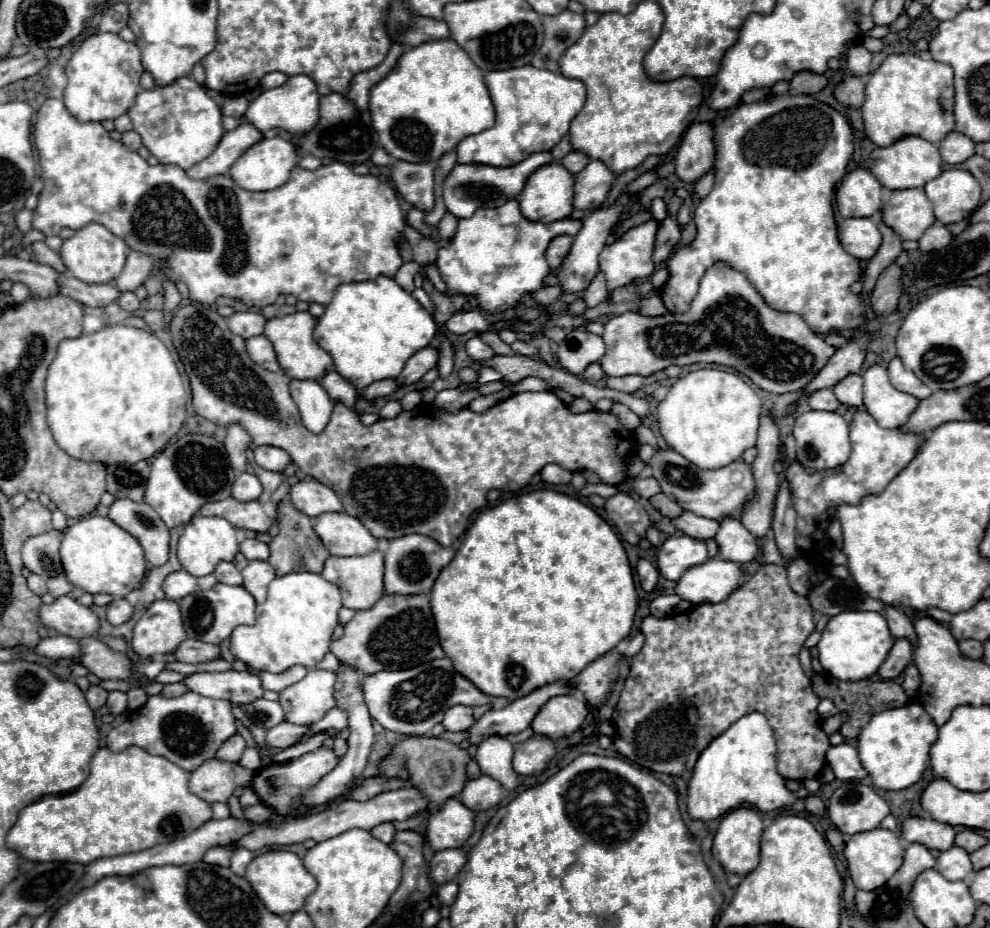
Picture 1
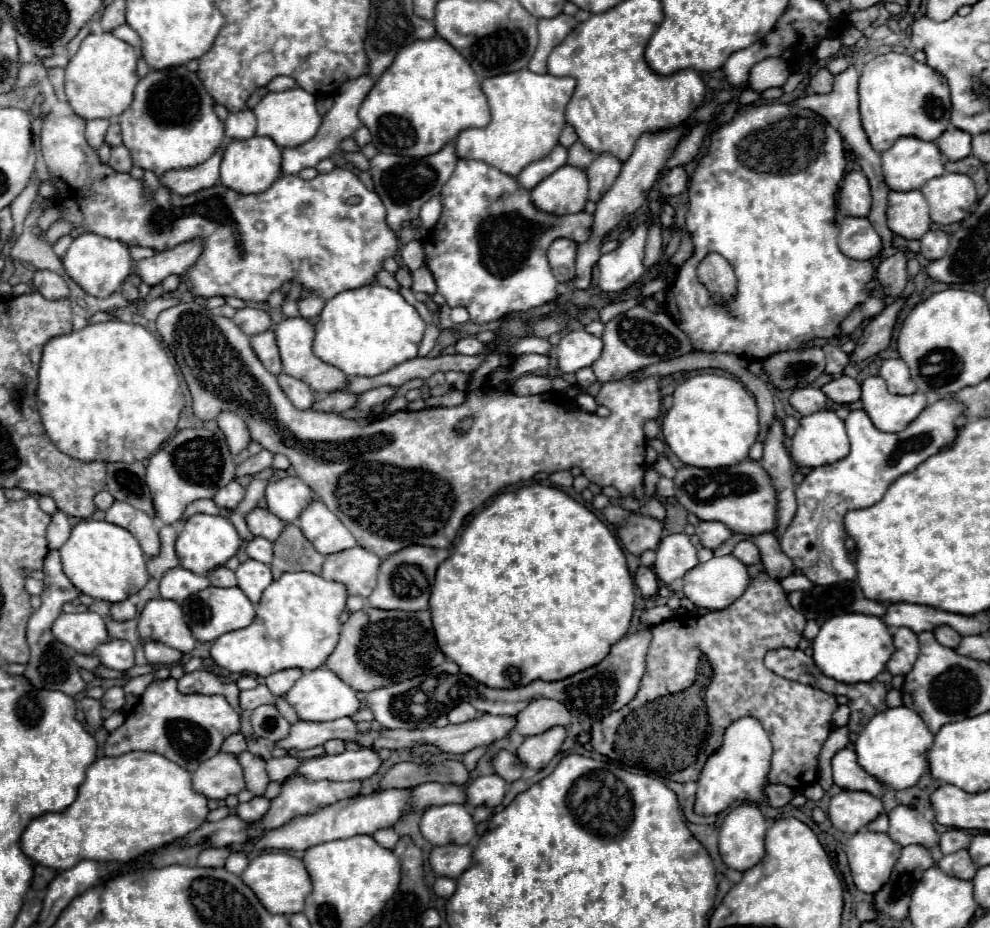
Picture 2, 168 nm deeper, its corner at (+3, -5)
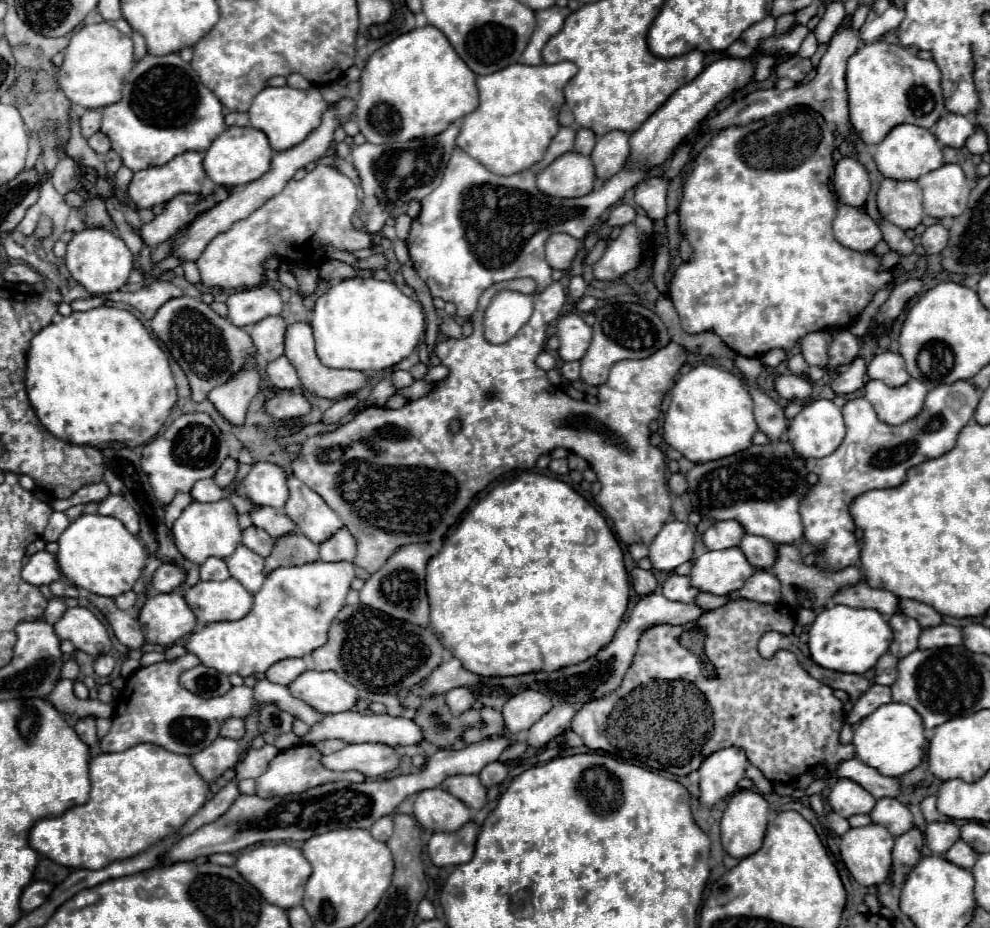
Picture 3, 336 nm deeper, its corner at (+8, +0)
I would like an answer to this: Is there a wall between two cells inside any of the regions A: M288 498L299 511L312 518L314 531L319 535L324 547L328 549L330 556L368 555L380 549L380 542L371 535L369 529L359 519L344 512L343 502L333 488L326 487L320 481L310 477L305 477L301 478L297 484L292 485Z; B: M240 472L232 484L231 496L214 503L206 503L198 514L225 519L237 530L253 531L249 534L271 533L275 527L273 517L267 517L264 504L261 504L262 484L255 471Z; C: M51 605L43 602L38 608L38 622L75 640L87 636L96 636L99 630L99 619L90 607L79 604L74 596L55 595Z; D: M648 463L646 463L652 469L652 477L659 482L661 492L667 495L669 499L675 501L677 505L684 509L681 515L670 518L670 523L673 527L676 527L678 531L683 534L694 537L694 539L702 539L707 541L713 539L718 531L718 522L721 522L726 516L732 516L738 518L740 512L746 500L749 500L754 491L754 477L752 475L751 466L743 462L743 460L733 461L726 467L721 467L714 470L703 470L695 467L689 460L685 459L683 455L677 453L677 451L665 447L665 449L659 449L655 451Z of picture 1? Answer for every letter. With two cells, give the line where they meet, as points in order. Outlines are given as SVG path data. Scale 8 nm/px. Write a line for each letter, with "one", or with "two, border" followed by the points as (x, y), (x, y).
A: two, border (343, 512), (324, 512), (312, 518)
B: two, border (231, 496), (245, 501), (257, 500)
C: one
D: two, border (683, 510), (690, 510), (701, 516), (718, 521)

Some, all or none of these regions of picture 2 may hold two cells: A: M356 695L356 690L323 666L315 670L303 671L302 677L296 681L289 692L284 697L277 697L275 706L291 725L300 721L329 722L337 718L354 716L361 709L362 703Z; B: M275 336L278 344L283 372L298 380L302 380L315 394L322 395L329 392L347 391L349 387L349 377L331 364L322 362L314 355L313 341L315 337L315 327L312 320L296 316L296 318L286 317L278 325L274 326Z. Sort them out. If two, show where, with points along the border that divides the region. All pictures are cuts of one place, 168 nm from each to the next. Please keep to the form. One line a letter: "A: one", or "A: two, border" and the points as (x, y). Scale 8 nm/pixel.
A: two, border (282, 699), (285, 699), (293, 707), (301, 720)
B: one

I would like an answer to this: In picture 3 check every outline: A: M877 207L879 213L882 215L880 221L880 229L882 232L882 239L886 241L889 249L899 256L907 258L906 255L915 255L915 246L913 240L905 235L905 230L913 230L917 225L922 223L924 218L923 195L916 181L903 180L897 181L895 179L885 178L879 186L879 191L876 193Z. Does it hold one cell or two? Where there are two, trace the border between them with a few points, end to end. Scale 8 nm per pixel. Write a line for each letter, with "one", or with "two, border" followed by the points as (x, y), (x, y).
A: two, border (881, 219), (886, 219), (904, 230)

